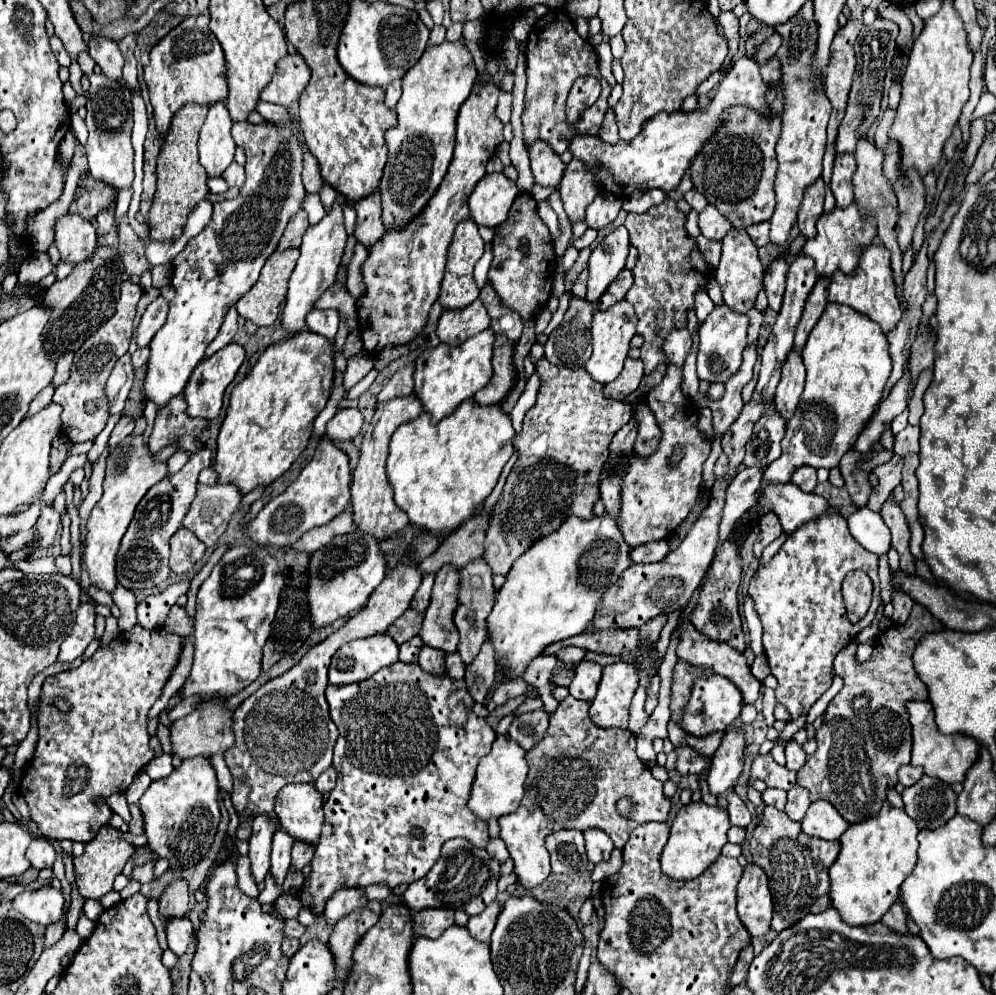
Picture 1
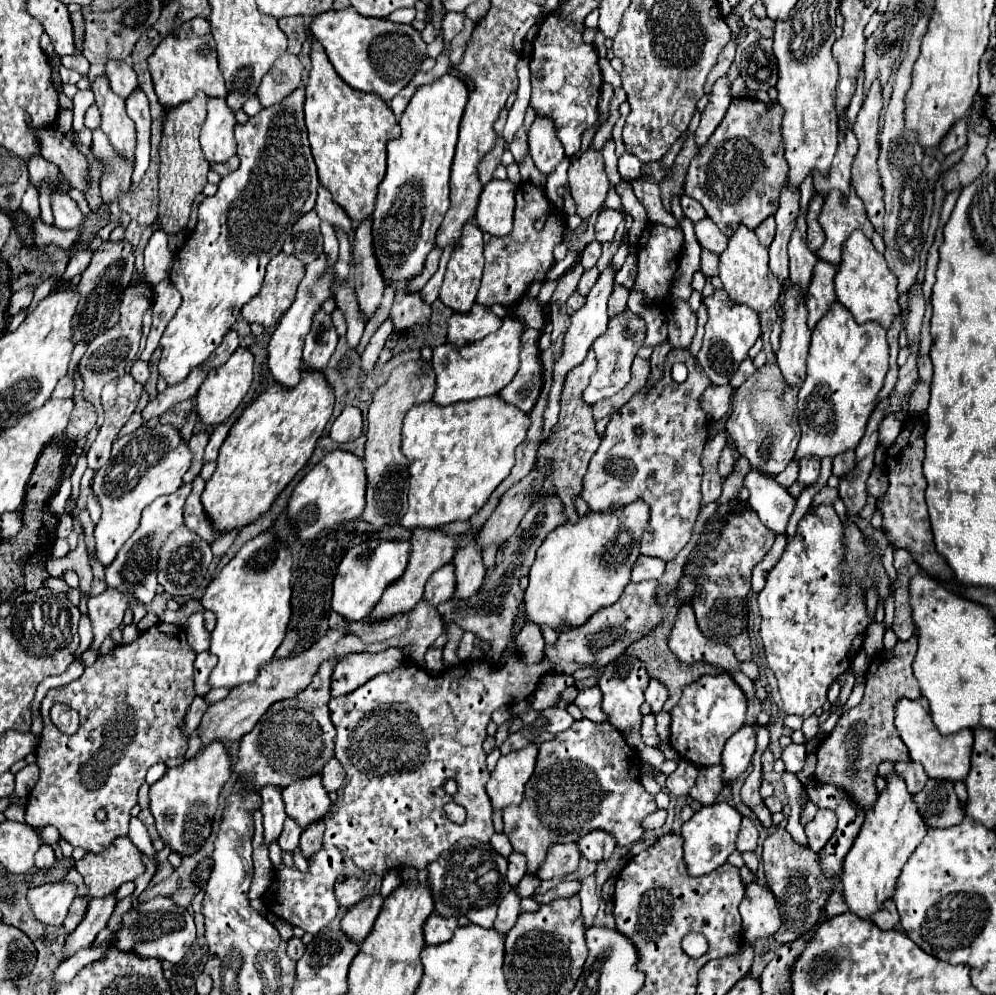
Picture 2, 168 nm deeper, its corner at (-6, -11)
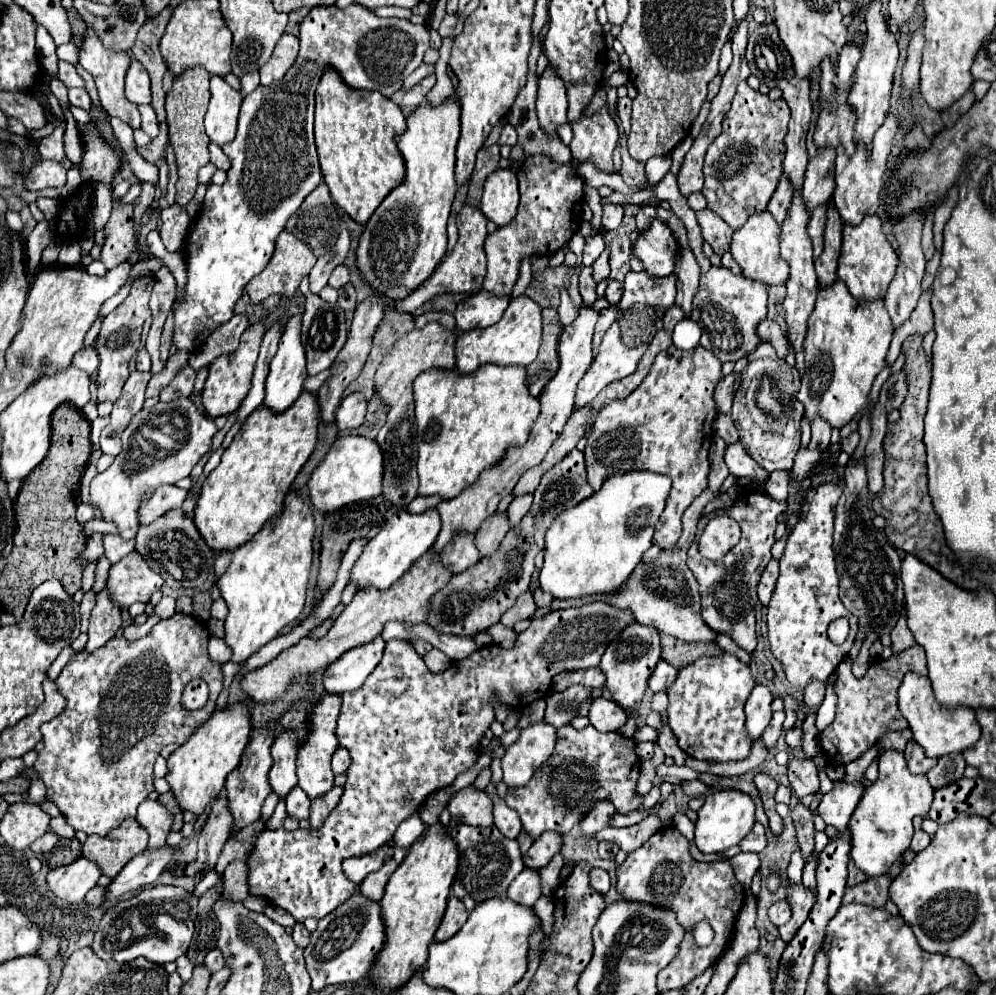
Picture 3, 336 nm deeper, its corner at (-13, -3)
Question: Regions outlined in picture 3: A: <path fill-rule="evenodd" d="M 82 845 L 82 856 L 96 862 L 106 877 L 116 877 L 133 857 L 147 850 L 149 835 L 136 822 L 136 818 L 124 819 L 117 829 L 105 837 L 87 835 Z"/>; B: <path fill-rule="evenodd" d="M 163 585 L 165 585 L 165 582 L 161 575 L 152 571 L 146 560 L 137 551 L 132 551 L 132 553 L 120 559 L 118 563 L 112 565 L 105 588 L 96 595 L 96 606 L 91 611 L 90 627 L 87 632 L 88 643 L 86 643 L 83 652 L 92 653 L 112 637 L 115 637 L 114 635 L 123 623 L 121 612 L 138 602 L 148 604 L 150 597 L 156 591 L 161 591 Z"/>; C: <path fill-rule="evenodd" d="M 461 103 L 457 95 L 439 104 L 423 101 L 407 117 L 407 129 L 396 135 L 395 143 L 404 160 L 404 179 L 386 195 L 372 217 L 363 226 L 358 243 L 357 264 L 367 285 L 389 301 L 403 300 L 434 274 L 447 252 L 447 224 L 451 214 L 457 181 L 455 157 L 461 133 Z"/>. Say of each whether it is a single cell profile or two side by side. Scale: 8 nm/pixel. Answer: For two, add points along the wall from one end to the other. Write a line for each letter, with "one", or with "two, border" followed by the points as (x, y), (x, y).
A: one
B: two, border (105, 588), (111, 602), (121, 611)
C: one

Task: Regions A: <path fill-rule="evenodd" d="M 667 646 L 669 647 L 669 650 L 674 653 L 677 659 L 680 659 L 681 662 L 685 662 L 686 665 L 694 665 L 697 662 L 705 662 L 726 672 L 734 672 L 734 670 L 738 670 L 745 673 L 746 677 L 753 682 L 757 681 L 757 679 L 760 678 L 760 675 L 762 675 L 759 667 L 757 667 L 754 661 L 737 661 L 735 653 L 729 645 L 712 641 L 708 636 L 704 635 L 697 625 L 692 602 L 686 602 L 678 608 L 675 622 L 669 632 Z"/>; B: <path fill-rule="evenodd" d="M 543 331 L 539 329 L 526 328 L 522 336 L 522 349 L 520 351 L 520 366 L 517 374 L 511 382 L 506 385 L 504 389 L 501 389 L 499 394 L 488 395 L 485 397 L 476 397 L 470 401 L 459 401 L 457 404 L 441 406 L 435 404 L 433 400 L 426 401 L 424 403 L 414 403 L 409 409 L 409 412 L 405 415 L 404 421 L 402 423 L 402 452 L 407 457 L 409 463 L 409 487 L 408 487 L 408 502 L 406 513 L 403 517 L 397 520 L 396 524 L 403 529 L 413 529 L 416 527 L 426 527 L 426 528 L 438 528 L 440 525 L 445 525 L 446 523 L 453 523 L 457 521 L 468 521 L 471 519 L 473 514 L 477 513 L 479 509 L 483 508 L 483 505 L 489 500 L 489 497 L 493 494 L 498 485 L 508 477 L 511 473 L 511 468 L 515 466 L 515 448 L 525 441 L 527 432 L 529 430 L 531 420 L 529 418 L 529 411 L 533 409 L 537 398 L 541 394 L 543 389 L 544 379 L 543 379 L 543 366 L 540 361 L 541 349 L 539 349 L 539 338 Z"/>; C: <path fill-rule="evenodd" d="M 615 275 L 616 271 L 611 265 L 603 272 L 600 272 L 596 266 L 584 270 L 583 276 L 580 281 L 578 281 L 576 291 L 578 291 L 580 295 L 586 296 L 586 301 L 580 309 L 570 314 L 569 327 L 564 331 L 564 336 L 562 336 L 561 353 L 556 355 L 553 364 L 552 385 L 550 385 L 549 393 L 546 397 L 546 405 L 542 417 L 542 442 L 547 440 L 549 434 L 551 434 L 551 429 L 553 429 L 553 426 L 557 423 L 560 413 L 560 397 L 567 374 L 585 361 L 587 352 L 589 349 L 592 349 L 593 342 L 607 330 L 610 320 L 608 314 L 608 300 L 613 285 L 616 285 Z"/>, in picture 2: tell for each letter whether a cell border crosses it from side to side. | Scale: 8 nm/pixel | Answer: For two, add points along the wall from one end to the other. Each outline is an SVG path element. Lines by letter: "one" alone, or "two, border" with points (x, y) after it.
A: one
B: two, border (499, 394), (505, 401), (511, 402), (527, 413)
C: two, border (600, 272), (594, 284), (586, 296)

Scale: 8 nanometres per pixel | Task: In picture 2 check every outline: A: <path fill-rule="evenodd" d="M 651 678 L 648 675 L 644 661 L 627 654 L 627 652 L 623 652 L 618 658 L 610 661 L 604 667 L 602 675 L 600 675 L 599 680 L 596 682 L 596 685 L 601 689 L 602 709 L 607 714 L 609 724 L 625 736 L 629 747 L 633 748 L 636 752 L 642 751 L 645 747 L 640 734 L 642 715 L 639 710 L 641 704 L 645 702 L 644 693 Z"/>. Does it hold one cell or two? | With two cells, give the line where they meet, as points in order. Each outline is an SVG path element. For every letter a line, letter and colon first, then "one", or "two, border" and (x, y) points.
A: one

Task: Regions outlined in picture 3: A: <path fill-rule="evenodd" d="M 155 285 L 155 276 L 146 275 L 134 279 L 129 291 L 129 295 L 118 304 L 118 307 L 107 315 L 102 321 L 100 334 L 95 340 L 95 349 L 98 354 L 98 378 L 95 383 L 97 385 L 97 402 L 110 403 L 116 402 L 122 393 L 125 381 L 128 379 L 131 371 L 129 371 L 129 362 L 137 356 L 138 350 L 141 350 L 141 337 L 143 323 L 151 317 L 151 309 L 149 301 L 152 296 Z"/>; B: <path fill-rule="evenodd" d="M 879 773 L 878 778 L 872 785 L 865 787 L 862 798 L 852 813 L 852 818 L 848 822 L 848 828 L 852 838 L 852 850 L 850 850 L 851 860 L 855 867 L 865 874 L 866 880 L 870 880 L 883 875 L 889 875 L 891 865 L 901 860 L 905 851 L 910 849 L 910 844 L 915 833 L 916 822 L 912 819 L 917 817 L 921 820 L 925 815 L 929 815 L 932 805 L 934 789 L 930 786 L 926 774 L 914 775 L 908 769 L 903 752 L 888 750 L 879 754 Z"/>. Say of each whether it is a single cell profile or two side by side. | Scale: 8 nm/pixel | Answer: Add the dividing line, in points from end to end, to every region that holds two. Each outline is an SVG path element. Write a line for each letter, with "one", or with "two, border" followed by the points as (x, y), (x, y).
A: one
B: one

